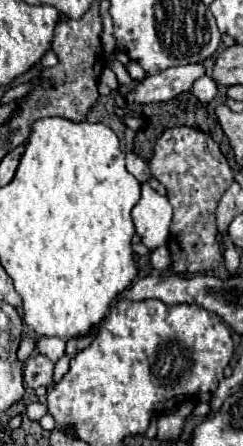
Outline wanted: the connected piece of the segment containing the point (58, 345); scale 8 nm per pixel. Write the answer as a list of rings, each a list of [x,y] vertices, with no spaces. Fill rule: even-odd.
[[[41,337],[41,339],[37,339],[37,349],[55,363],[59,357],[65,355],[65,339]]]

